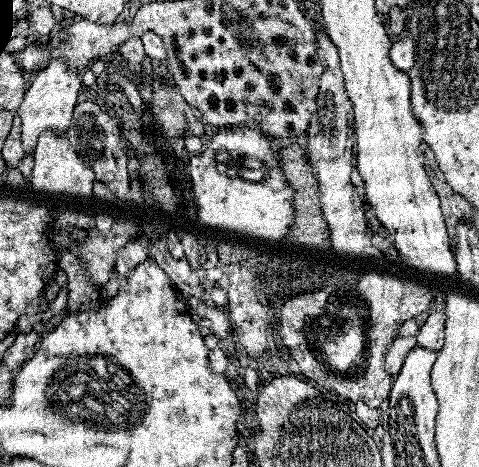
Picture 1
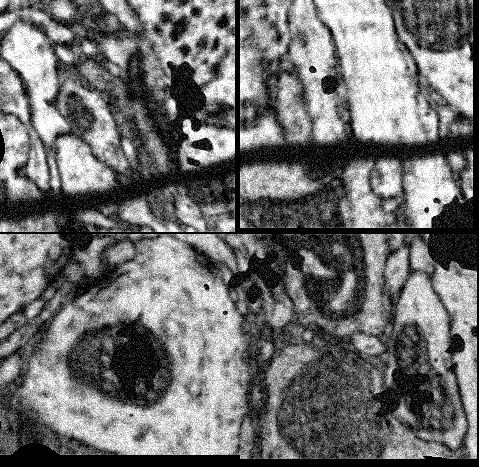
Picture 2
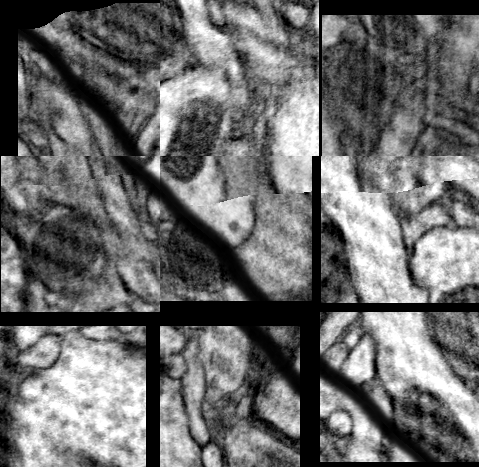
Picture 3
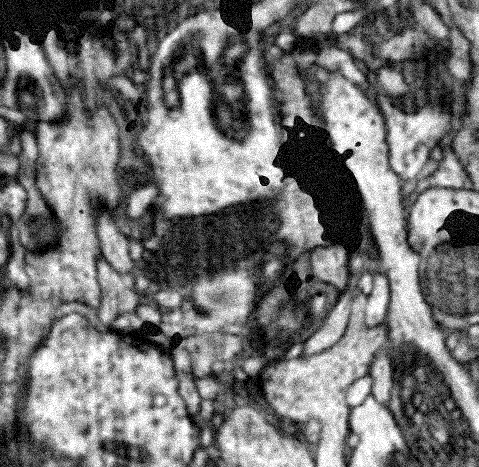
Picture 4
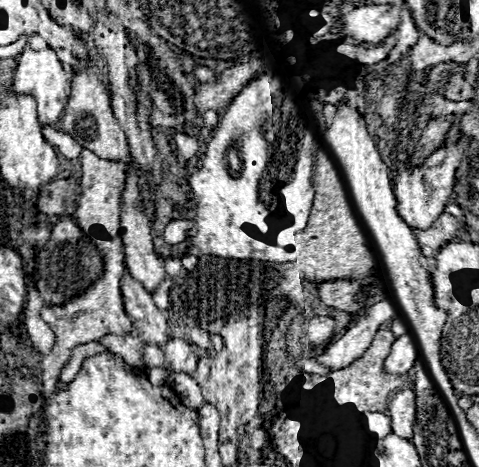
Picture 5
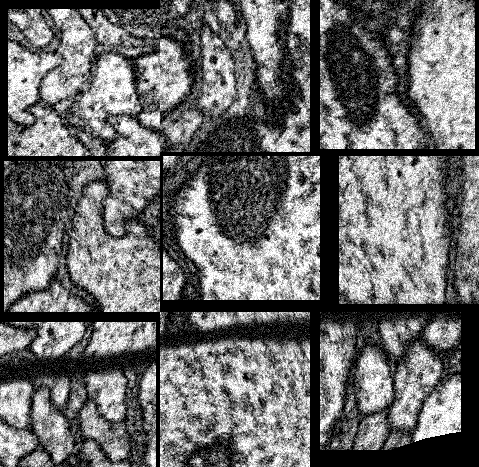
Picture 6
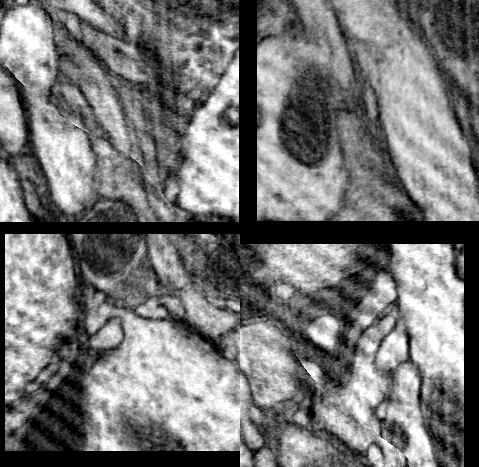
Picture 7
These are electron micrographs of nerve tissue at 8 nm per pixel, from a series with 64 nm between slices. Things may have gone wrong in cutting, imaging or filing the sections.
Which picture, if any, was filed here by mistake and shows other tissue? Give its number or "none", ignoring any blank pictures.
6

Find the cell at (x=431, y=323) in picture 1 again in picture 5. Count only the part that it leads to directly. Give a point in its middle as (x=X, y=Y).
(x=403, y=410)

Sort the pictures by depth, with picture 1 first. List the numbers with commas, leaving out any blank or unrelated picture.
1, 2, 7, 3, 5, 4

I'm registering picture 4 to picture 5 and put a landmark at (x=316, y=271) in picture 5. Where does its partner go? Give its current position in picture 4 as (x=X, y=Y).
(x=309, y=242)

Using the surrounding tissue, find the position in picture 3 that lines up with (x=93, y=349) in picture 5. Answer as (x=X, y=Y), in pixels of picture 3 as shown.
(x=75, y=338)

